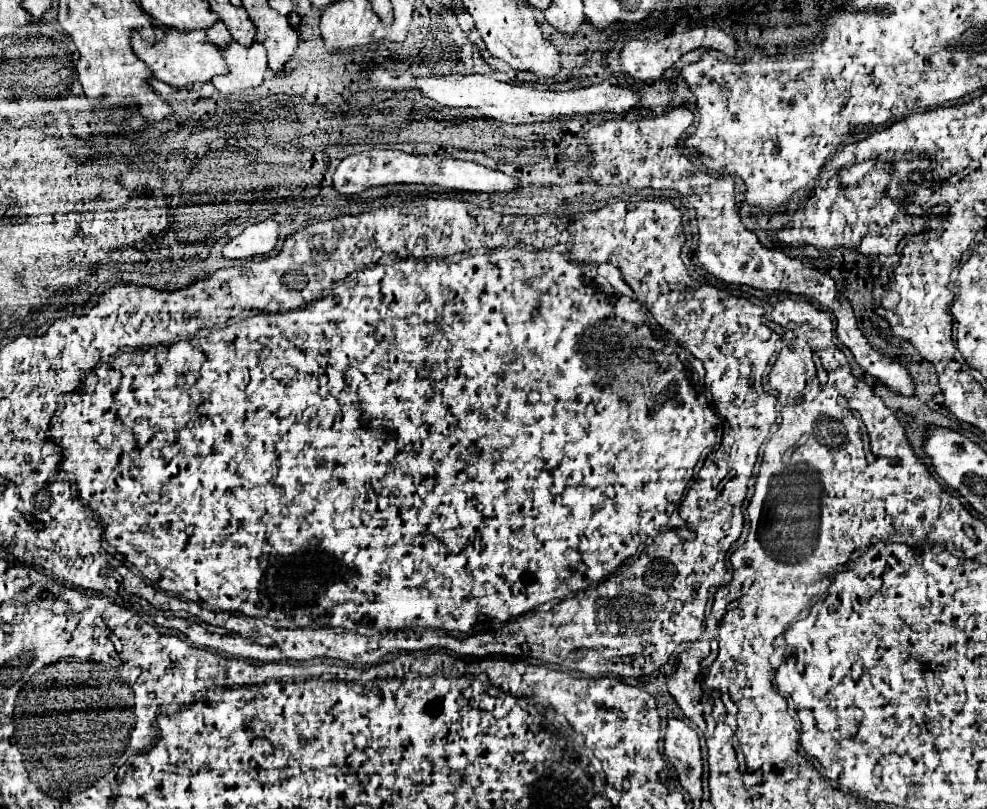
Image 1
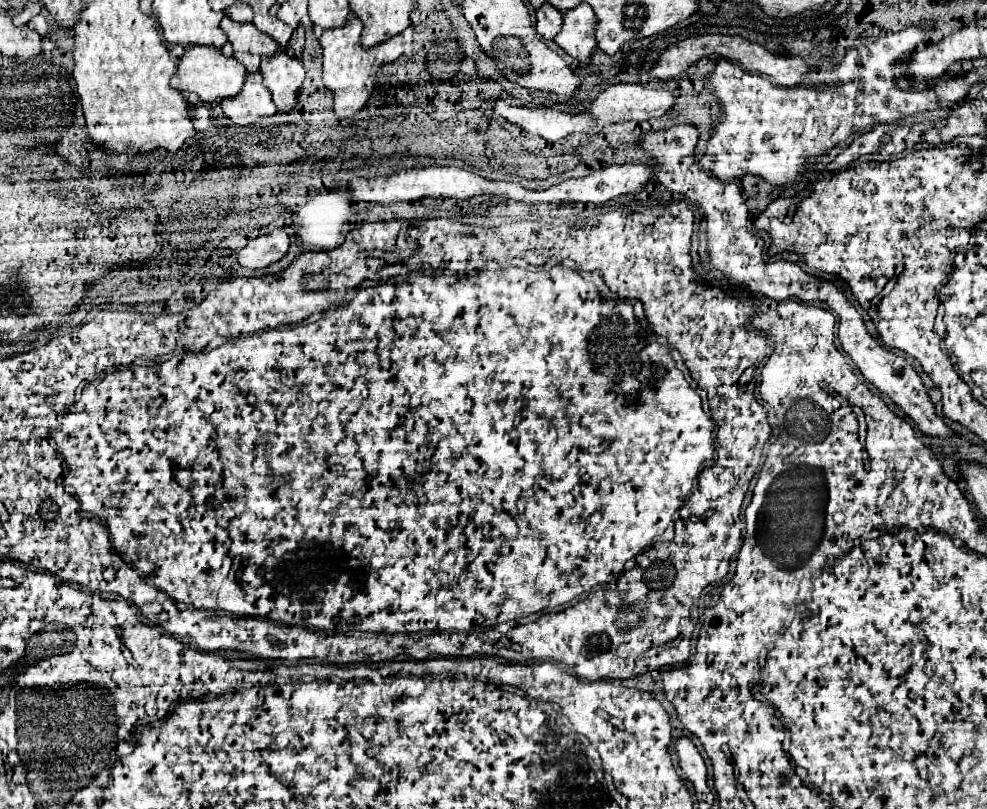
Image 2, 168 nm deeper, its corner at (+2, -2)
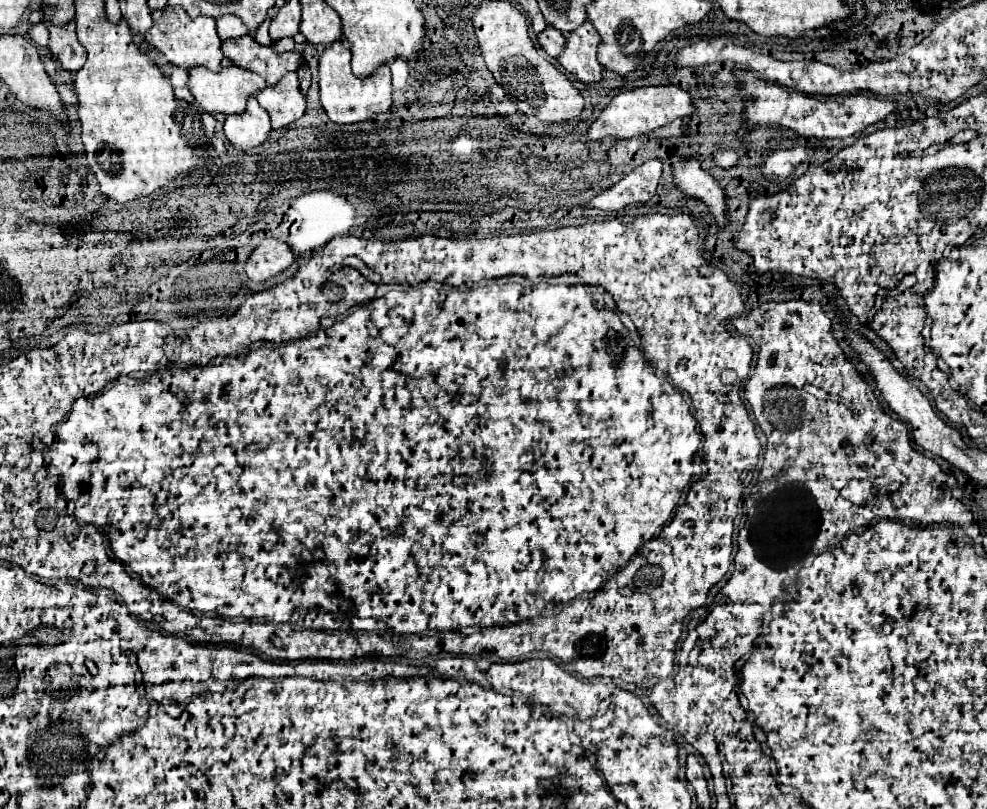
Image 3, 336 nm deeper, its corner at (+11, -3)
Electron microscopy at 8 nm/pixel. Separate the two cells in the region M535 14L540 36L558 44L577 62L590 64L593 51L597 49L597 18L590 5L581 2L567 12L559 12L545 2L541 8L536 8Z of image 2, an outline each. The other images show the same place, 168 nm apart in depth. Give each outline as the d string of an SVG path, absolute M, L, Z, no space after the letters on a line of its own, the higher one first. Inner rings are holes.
M545 2L541 8L536 8L536 30L540 36L548 41L554 40L554 36L560 31L562 20L562 12L550 6Z
M581 2L567 12L562 12L563 23L553 42L570 54L577 62L590 64L593 51L597 49L595 28L597 18L587 3Z

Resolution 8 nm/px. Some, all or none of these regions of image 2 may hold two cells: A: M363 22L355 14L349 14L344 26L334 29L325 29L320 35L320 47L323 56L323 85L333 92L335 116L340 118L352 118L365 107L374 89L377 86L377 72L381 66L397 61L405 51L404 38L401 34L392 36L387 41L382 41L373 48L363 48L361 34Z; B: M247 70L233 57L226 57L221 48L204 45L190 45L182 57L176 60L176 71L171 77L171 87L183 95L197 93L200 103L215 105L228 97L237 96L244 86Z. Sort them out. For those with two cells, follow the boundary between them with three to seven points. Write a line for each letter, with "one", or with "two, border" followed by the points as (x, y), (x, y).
A: one
B: one

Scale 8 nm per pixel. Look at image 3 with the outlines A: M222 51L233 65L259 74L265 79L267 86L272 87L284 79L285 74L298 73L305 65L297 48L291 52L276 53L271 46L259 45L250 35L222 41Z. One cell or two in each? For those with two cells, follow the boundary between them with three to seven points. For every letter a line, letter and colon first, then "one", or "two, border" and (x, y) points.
A: one

